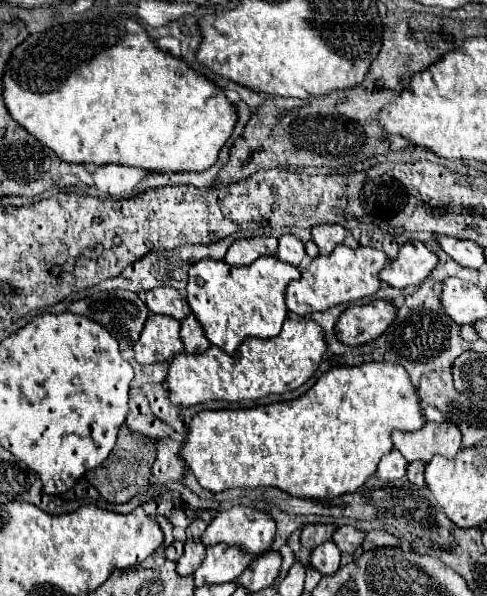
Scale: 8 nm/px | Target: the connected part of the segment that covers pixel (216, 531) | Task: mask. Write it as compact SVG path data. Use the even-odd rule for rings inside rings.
M233 505L227 511L221 511L213 523L203 533L203 545L217 543L237 543L253 555L261 557L269 551L275 537L275 521L257 509L247 505Z

